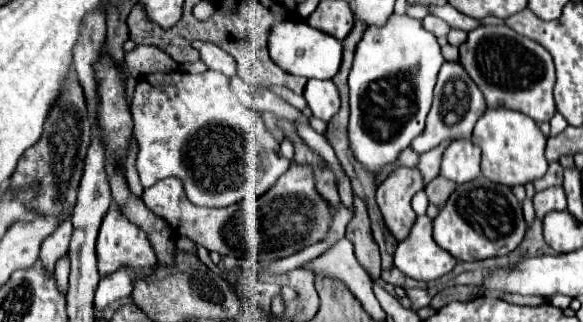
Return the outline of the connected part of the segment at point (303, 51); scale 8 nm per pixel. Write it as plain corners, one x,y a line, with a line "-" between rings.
285,20
277,24
269,36
269,54
277,66
289,74
303,78
329,80
341,66
341,42
333,36
327,36
325,32
307,26
303,20

